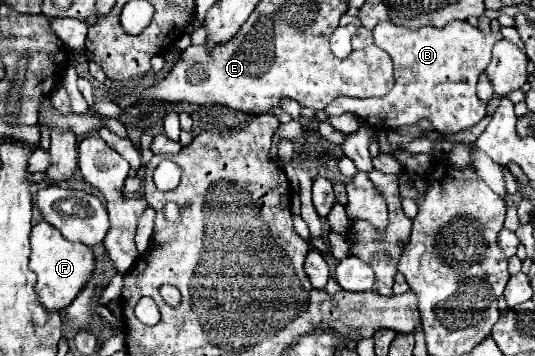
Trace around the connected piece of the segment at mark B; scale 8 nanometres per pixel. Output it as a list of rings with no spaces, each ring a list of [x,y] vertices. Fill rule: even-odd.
[[[387,20],[373,28],[373,40],[375,46],[383,48],[395,64],[395,88],[383,98],[339,96],[325,108],[329,116],[353,112],[371,128],[399,128],[427,118],[439,132],[459,132],[463,128],[471,128],[485,116],[485,104],[477,98],[475,86],[491,60],[493,44],[503,40],[501,32],[483,34],[469,22],[459,20],[441,30],[433,26],[409,30]]]

